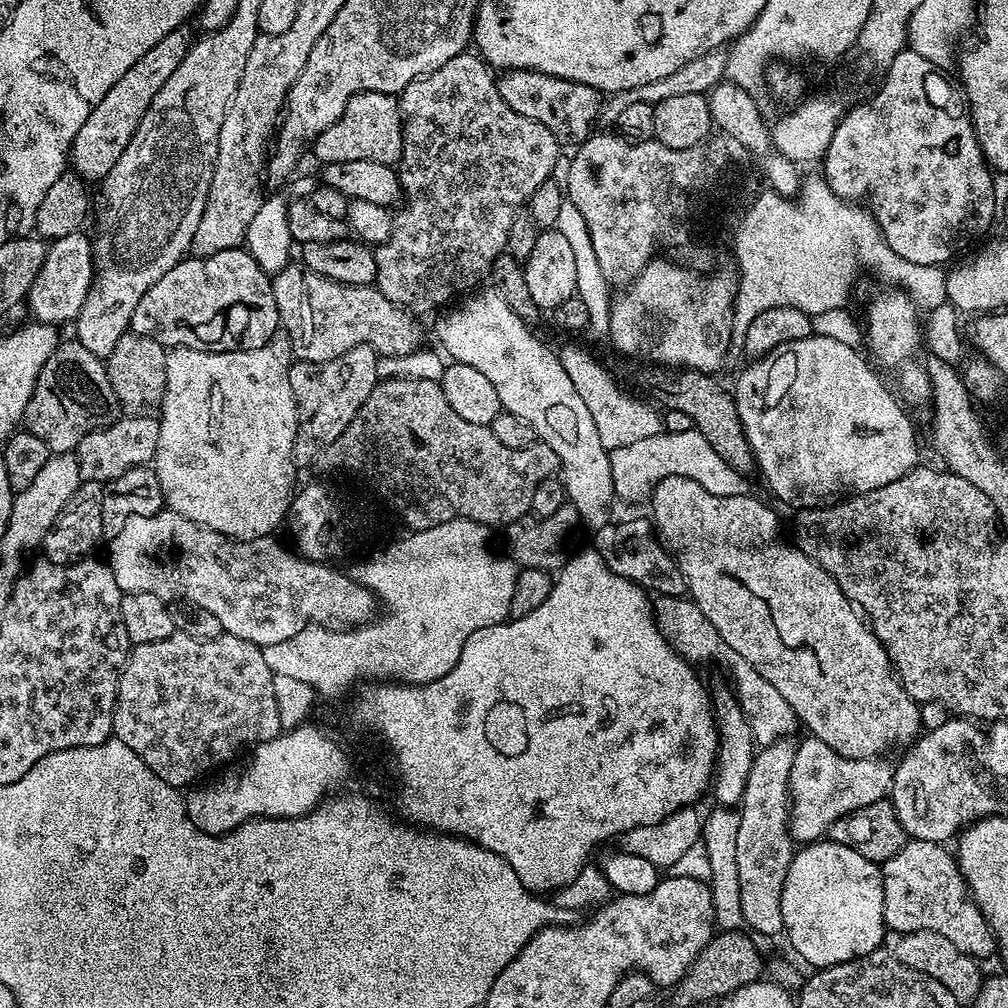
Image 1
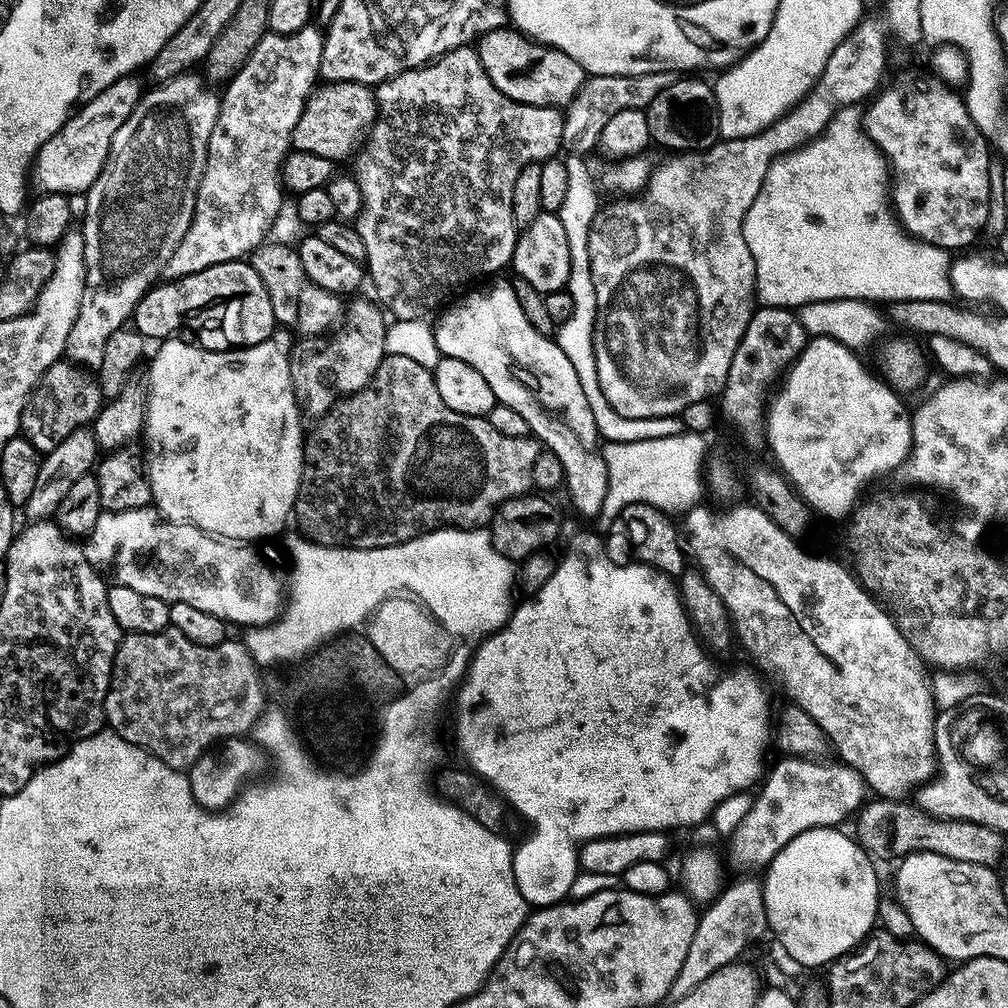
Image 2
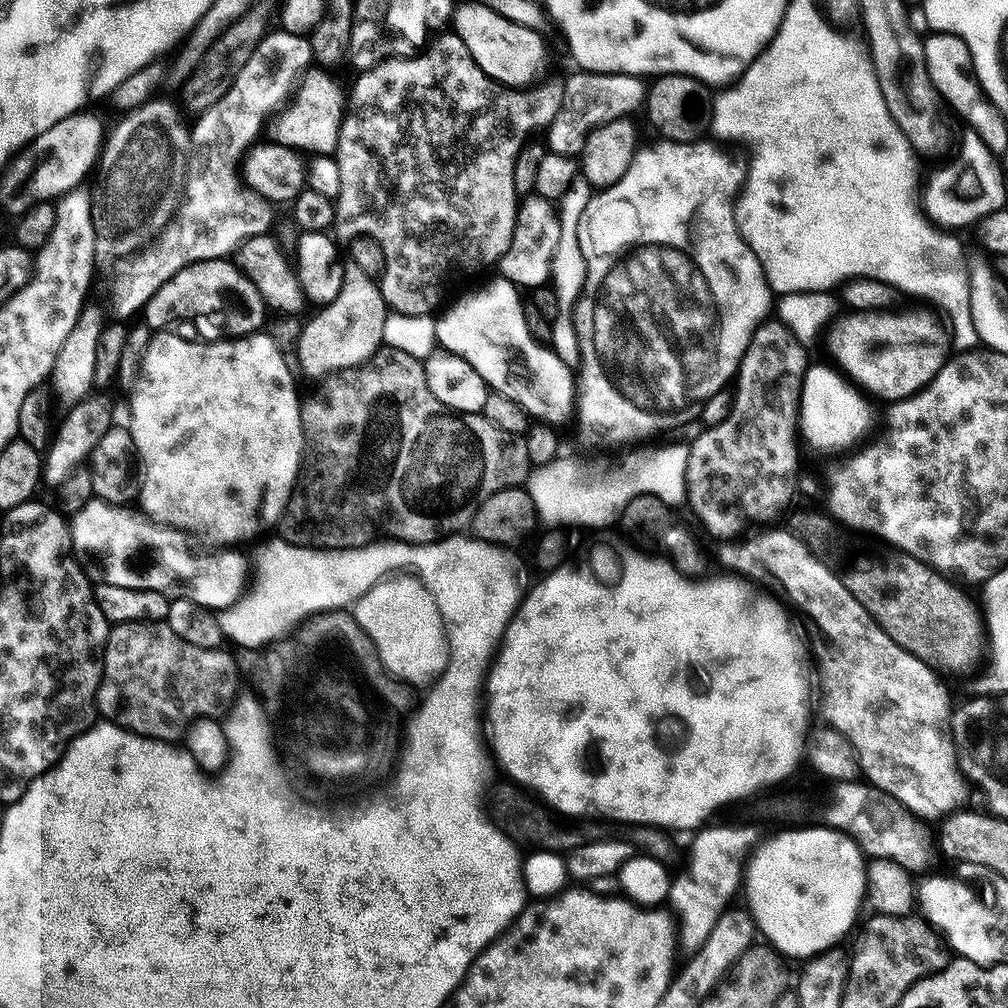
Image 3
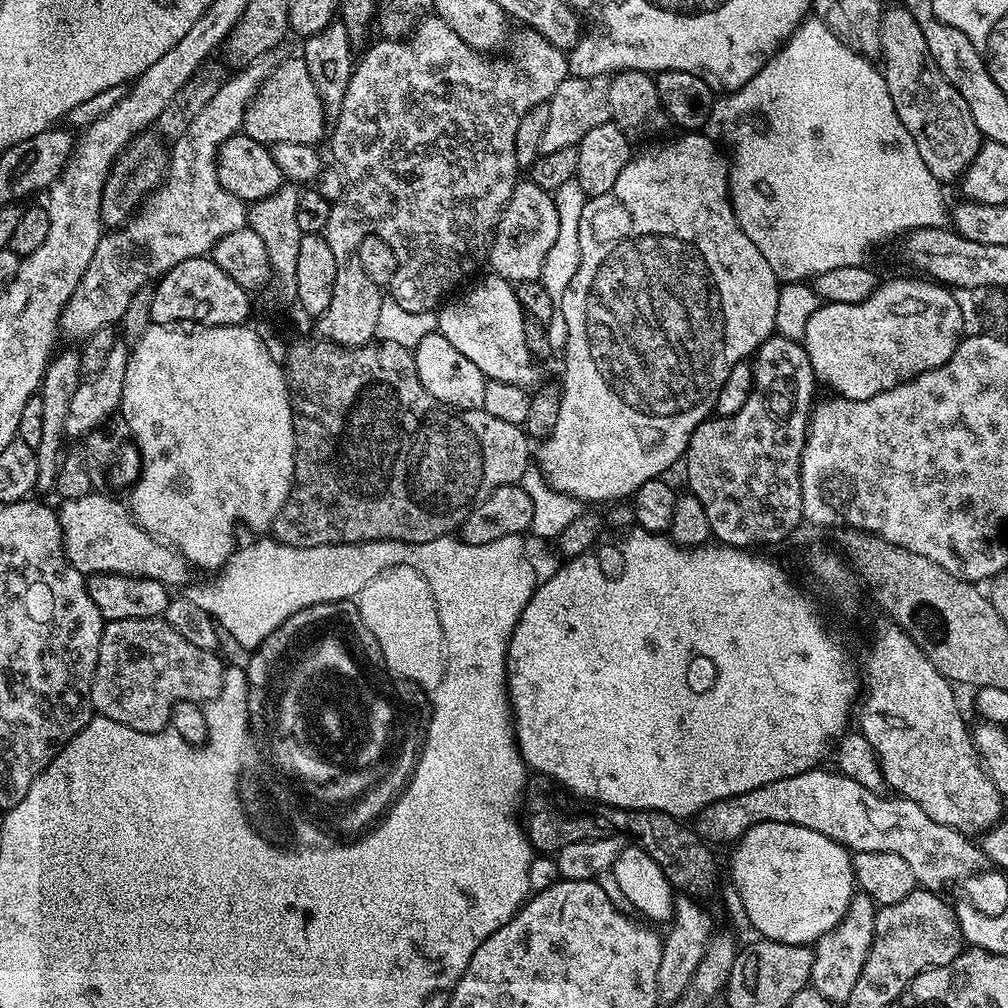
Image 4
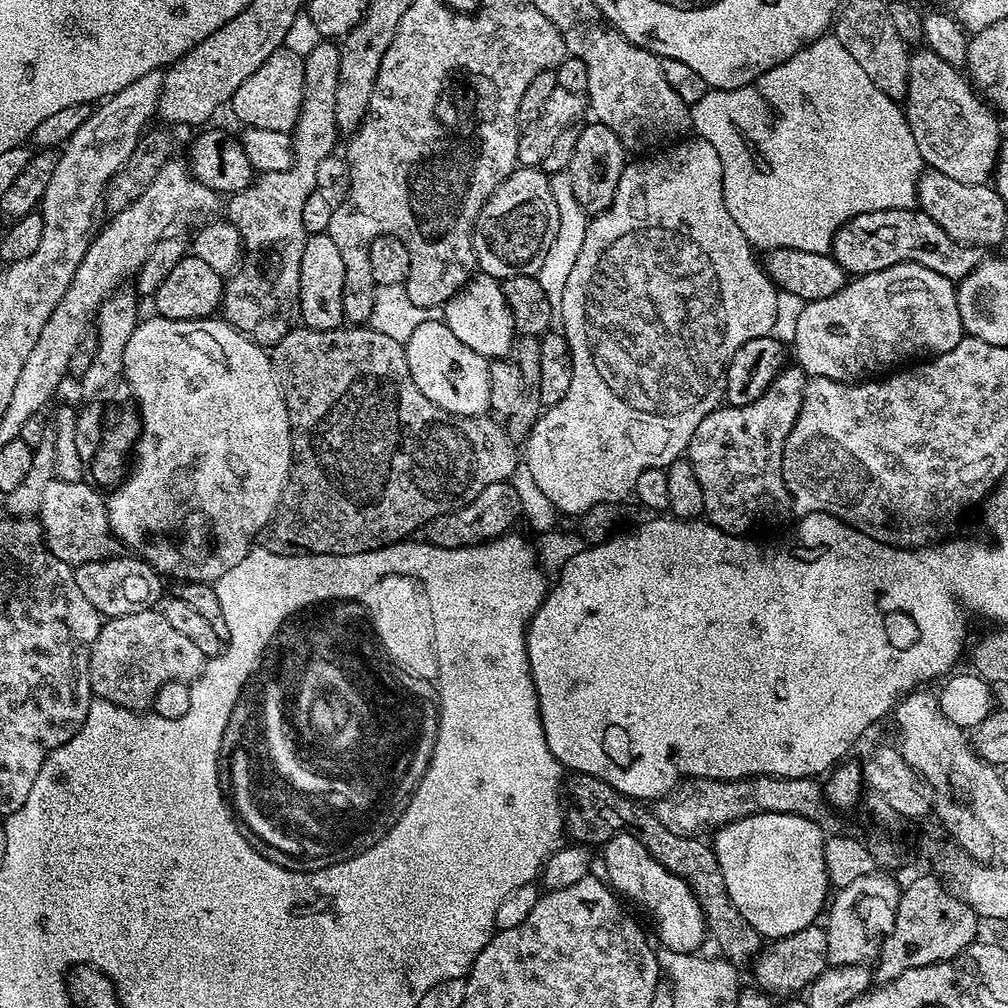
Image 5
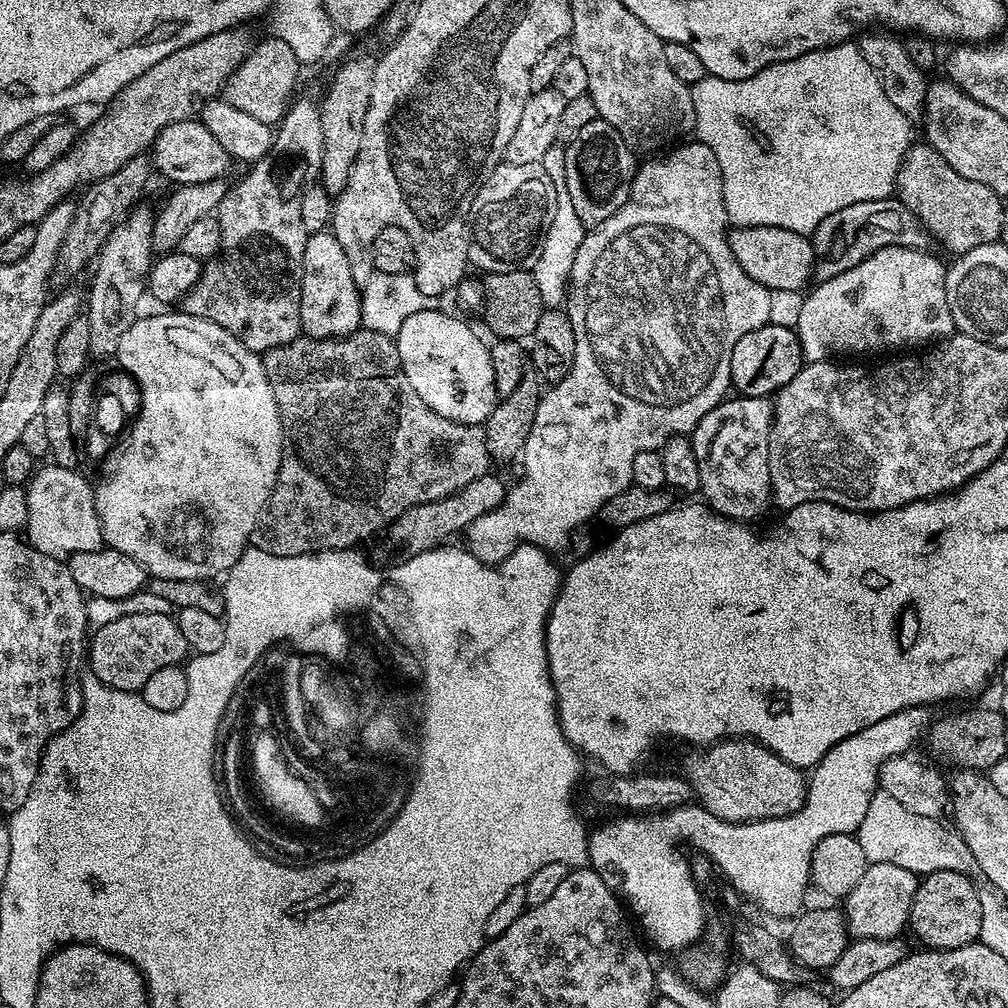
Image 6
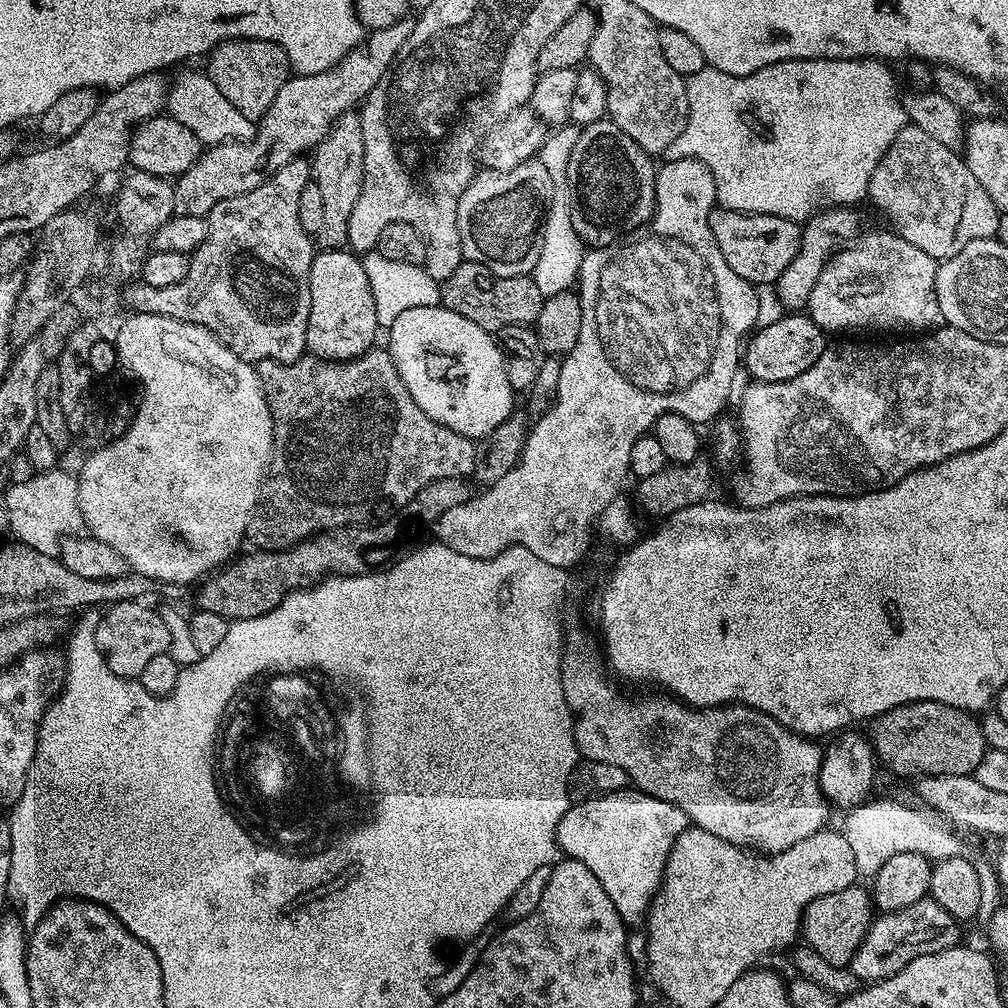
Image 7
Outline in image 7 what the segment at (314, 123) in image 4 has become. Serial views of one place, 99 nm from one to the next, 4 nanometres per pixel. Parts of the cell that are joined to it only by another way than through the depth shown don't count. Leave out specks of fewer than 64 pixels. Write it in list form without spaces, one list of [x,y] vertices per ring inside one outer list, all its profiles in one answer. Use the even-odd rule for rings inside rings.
[[[224,38],[207,53],[206,75],[222,90],[222,95],[234,105],[234,110],[242,110],[246,118],[259,122],[270,110],[274,94],[282,90],[282,82],[290,75],[290,65],[286,50],[269,40],[245,40],[243,38]]]

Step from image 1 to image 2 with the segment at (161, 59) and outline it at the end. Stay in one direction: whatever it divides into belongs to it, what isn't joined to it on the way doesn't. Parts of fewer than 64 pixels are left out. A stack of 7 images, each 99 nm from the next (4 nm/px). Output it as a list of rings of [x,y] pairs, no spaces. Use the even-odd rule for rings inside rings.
[[[133,74],[118,78],[102,94],[98,94],[90,102],[79,105],[49,140],[41,146],[40,153],[34,161],[34,180],[41,184],[44,192],[87,193],[88,187],[96,181],[98,174],[106,166],[106,158],[110,154],[110,142],[114,142],[114,134],[118,134],[122,122],[130,118],[130,114],[138,106],[142,95],[139,75]]]

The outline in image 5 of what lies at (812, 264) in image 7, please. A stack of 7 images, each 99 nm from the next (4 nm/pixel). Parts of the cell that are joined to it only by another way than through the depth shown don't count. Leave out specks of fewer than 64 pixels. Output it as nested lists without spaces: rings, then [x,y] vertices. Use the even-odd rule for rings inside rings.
[[[907,208],[870,211],[848,220],[836,230],[830,254],[853,277],[908,263],[925,266],[953,282],[960,281],[986,258],[983,249],[950,238],[925,212]]]

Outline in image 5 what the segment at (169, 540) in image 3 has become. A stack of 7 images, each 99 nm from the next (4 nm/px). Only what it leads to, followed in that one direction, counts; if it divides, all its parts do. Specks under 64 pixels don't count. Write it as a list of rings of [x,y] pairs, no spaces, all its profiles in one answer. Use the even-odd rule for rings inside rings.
[[[53,479],[42,493],[42,504],[38,513],[42,540],[54,558],[73,566],[105,560],[117,551],[118,544],[112,535],[108,521],[108,505],[105,497],[88,482],[62,482]]]

